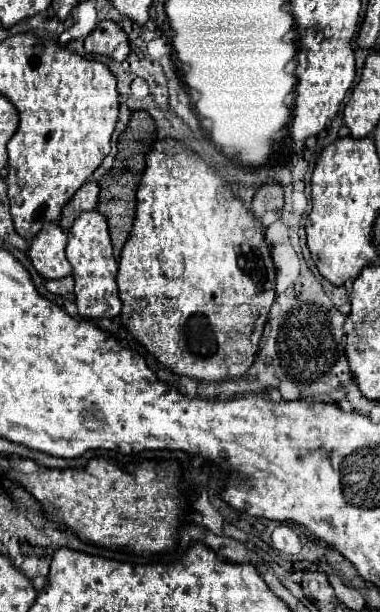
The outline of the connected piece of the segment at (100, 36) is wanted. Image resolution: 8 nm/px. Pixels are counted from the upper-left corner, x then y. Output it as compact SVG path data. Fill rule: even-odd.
M102 20L94 32L86 36L84 48L90 56L108 56L116 62L124 62L130 52L126 32L112 20Z

